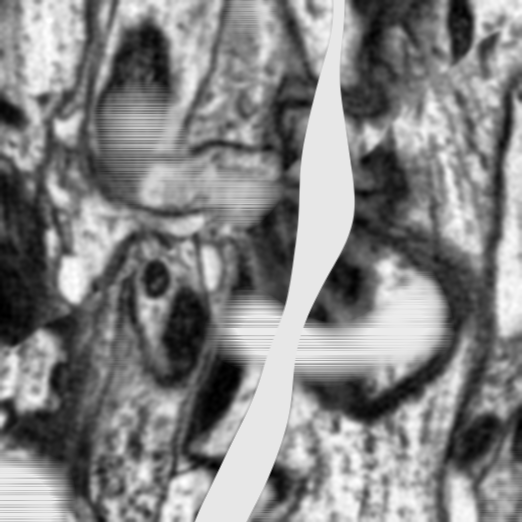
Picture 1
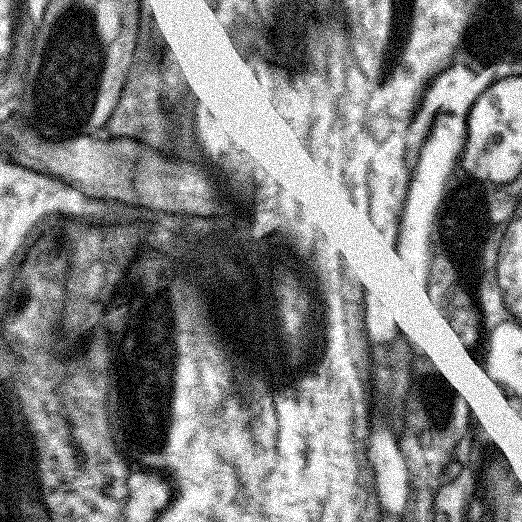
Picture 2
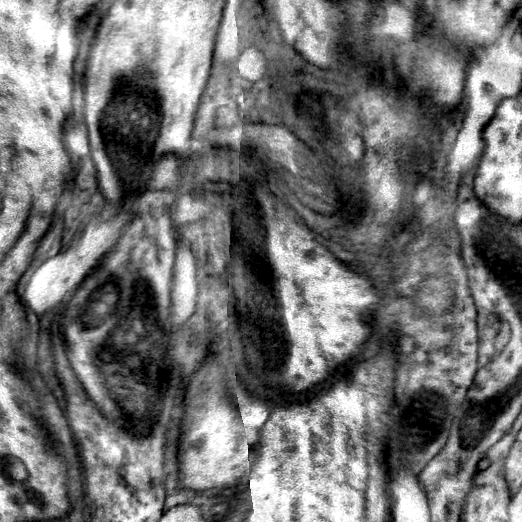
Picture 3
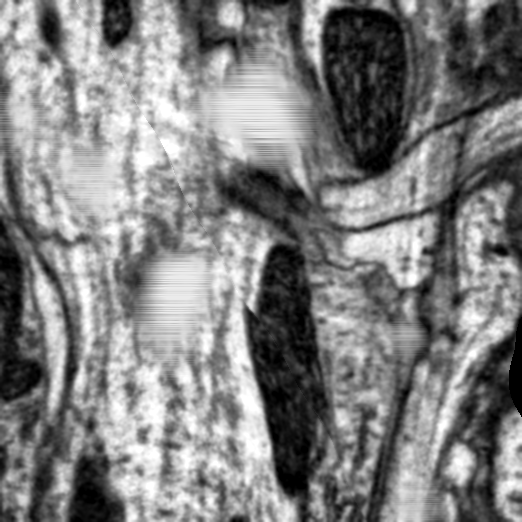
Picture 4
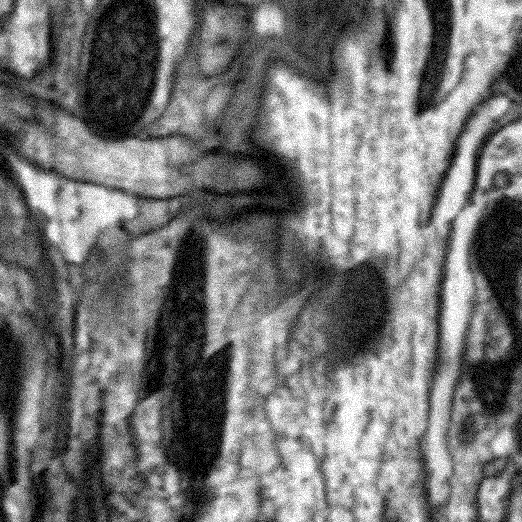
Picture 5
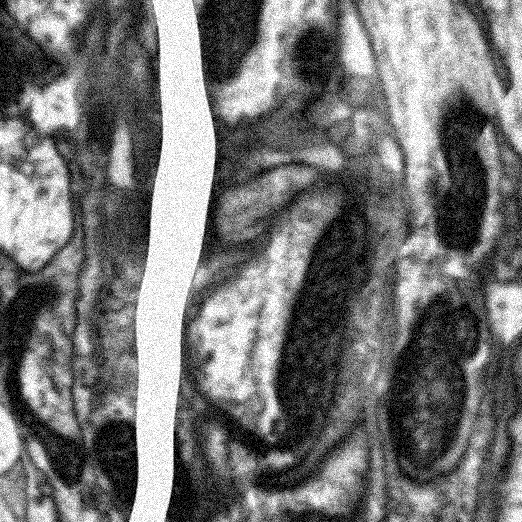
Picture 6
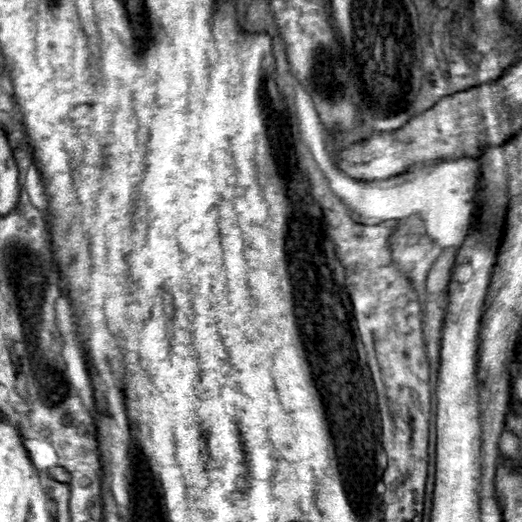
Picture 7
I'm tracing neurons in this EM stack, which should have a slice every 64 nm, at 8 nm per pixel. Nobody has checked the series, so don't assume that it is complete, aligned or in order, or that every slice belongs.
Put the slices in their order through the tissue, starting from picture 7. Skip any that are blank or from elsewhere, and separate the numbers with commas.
7, 4, 5, 2, 1, 3, 6

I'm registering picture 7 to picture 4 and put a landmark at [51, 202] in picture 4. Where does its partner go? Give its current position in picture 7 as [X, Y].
[102, 230]

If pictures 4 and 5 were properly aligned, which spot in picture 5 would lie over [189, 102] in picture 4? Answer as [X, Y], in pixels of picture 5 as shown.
[316, 111]

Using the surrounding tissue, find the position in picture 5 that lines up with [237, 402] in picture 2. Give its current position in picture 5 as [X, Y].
[288, 398]

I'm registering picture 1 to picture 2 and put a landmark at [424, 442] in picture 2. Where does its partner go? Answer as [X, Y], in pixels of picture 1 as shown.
[504, 463]

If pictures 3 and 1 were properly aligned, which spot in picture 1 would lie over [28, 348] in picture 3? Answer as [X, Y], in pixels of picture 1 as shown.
[97, 324]

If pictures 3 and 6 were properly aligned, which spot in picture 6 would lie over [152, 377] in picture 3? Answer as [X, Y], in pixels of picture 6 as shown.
[410, 401]

